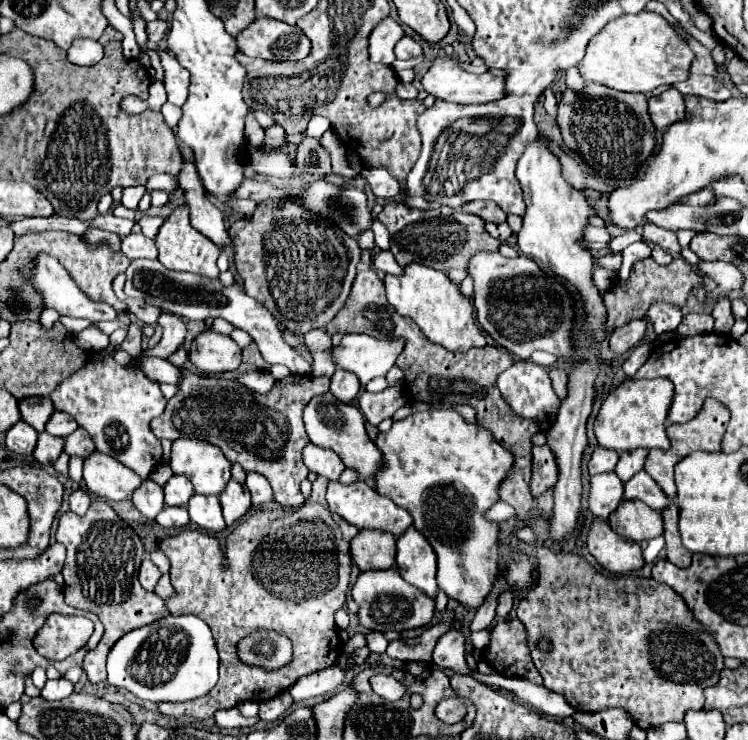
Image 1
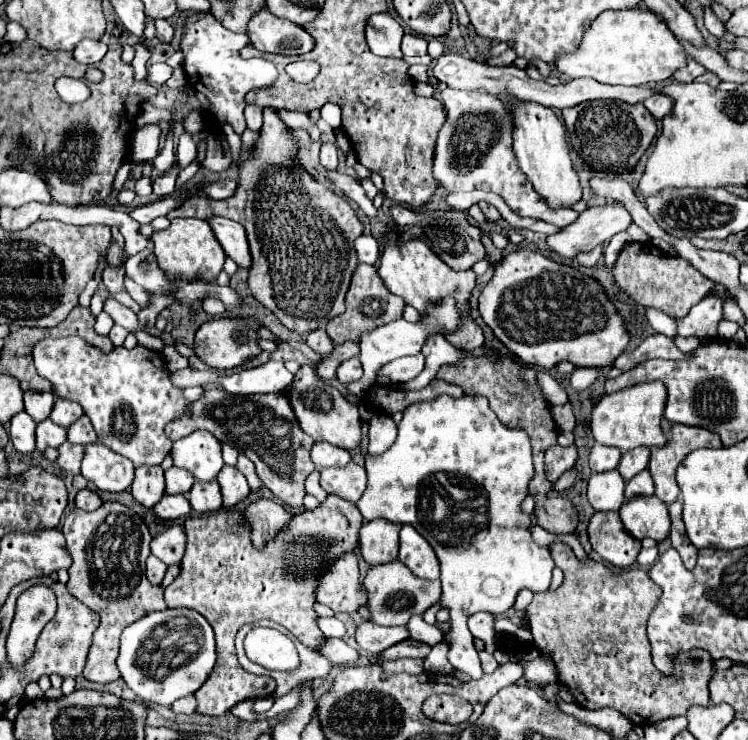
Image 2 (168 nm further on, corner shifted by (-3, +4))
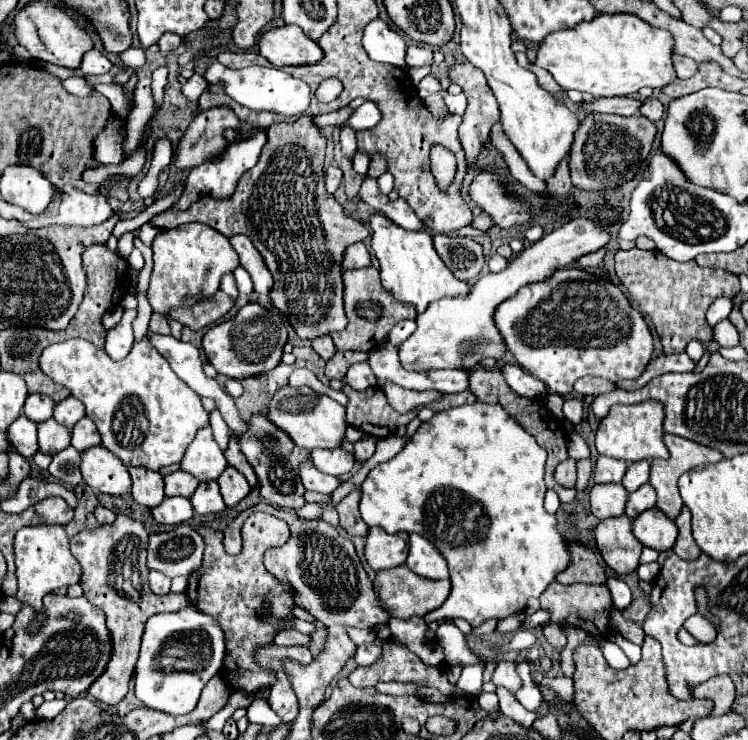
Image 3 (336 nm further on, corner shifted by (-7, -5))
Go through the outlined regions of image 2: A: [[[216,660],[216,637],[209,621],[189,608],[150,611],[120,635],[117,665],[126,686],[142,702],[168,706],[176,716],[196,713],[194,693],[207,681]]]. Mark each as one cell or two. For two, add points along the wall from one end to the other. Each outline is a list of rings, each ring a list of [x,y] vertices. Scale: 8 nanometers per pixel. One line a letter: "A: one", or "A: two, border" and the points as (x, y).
A: two, border (193, 694), (182, 696), (169, 707)

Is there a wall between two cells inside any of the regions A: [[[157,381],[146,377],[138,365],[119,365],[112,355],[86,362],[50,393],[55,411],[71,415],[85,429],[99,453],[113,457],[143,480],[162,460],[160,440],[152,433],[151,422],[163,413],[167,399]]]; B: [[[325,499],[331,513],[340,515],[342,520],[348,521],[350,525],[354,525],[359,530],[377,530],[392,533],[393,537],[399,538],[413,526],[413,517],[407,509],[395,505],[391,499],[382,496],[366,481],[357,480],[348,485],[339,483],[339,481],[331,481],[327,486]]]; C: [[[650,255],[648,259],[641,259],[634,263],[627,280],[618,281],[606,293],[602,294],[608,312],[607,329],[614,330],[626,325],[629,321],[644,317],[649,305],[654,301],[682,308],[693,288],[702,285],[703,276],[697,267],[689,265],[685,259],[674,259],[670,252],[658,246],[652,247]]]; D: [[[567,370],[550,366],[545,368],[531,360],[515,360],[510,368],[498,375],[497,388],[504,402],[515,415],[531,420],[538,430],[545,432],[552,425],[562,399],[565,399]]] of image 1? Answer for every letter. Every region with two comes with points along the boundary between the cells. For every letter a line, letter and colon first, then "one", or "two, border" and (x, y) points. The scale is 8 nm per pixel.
A: one
B: one
C: two, border (650, 257), (663, 265), (668, 264), (673, 258)
D: two, border (547, 368), (547, 375), (552, 388), (561, 399)

